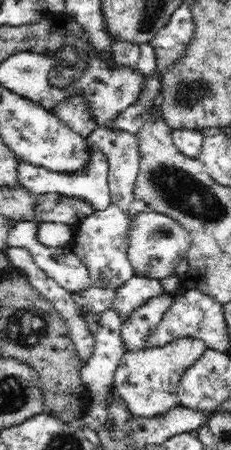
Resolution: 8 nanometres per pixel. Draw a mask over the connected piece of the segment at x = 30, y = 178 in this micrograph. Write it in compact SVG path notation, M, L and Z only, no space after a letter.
M89 145L91 150L91 160L89 167L82 172L54 172L31 164L31 162L19 162L17 166L18 180L21 186L29 190L32 194L54 193L86 201L97 211L103 211L111 205L111 194L109 189L109 168L107 157L103 153L95 151Z

